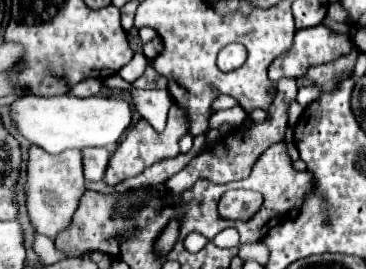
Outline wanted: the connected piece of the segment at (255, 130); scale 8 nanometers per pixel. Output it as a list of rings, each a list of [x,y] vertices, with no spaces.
[[[280,80],[278,96],[276,96],[274,104],[270,106],[264,122],[254,122],[250,126],[244,126],[244,124],[236,126],[228,132],[228,136],[222,136],[214,144],[206,144],[204,150],[196,158],[192,158],[184,170],[180,170],[178,174],[174,174],[172,178],[166,180],[168,190],[174,194],[182,194],[182,192],[190,190],[202,178],[216,182],[216,184],[226,184],[226,182],[234,182],[234,180],[242,180],[242,178],[250,176],[258,156],[262,156],[262,152],[266,148],[270,148],[272,144],[276,144],[284,138],[286,128],[288,128],[288,104],[296,98],[296,92],[298,92],[296,80]]]

